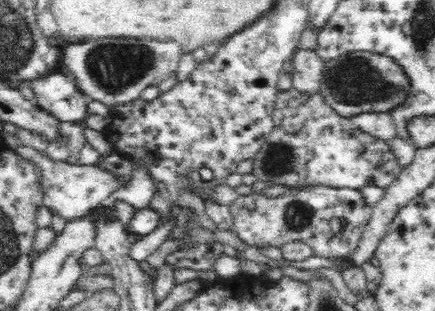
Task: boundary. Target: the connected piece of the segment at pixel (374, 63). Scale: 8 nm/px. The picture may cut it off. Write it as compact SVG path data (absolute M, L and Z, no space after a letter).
M352 51L325 62L323 81L318 91L338 114L351 117L369 112L388 113L408 100L410 88L412 83L404 67L390 55Z

